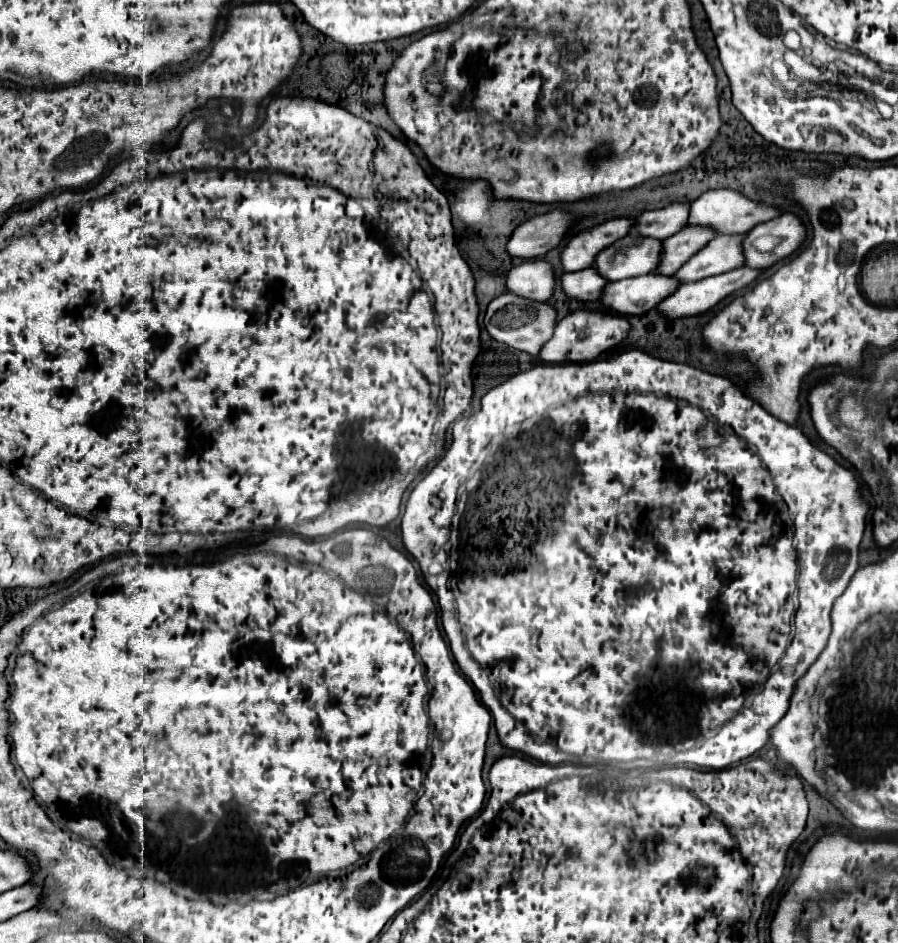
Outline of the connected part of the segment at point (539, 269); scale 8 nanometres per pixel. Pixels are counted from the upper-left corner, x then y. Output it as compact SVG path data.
M528 260L508 272L508 292L546 302L554 294L554 266L546 260Z

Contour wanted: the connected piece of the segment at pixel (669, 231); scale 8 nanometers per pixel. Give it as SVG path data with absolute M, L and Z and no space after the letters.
M670 204L662 210L650 210L640 214L636 220L638 224L634 226L634 230L630 232L632 236L650 236L650 238L658 238L664 240L666 236L672 236L676 232L680 232L688 220L690 214L690 204Z

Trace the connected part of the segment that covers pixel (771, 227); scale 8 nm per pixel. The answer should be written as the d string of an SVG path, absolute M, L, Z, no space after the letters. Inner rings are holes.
M784 212L782 216L758 224L744 240L746 266L770 268L776 262L794 254L806 240L806 226L798 214Z

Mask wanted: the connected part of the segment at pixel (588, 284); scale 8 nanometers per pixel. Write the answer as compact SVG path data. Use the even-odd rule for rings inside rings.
M586 268L578 272L568 272L562 276L562 288L570 298L588 302L588 300L600 300L608 280L596 270Z

